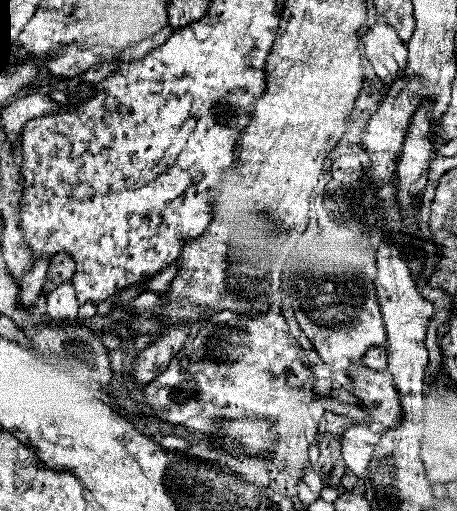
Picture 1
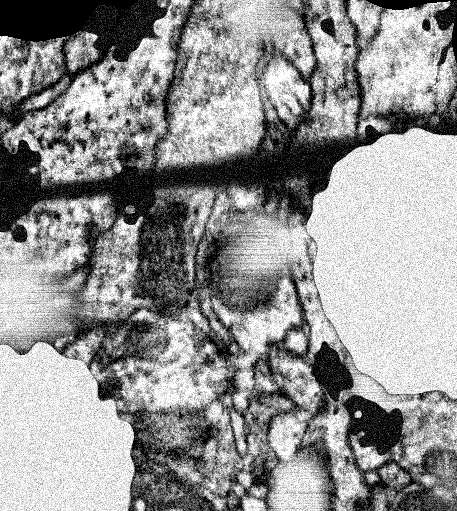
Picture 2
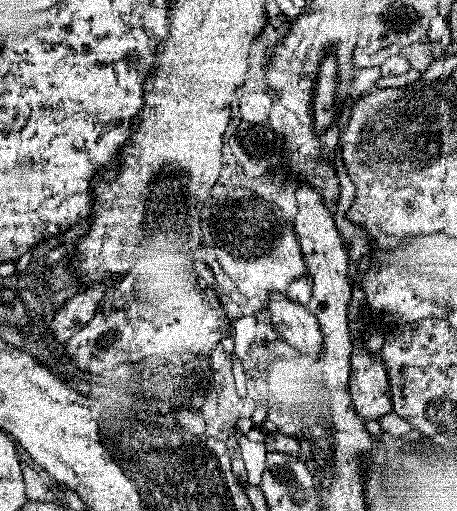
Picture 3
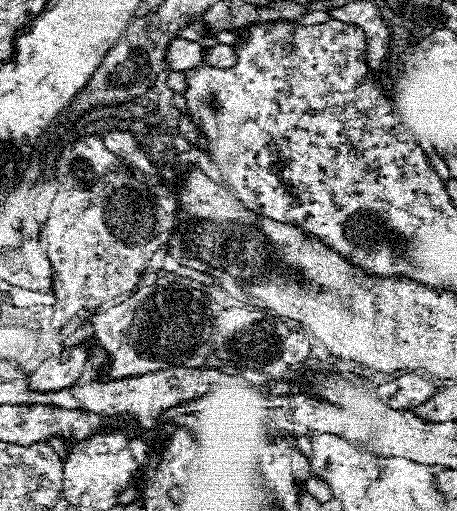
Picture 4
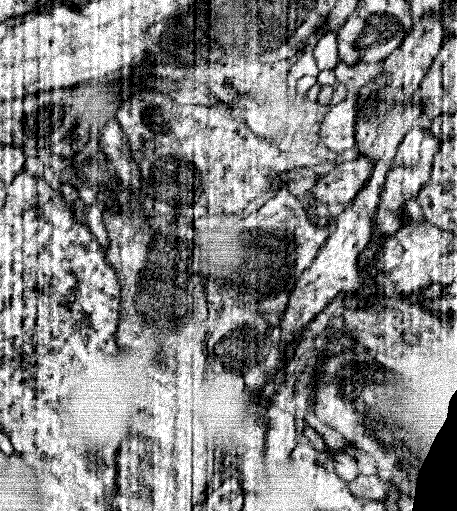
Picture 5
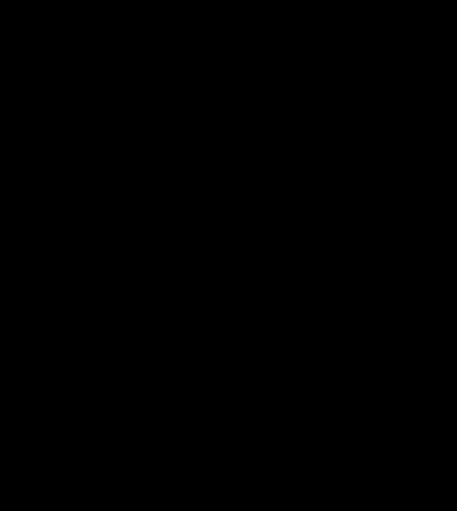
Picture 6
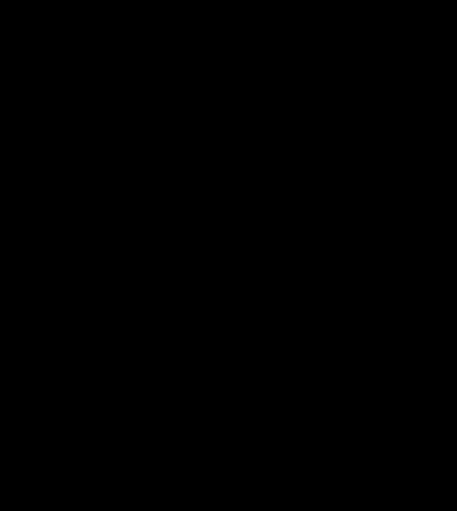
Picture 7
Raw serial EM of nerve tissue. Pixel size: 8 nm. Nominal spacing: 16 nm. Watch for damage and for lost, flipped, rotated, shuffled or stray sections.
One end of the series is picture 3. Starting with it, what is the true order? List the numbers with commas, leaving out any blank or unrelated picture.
3, 2, 1, 5, 4

